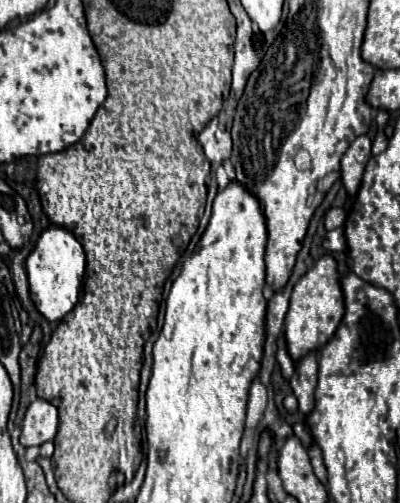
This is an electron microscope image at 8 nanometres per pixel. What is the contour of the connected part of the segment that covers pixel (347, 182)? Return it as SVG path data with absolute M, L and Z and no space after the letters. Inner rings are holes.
M358 136L342 158L342 184L350 196L358 192L366 162L370 160L370 146L372 140L368 136Z

